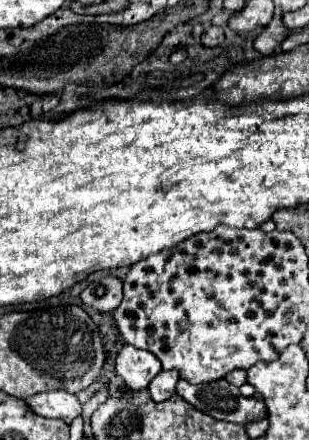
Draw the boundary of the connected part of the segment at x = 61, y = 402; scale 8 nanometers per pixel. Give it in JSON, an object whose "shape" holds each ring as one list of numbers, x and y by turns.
{"shape":[[51,390,51,392,29,396,25,402,39,416,59,418,67,424,71,424,73,418,77,418,81,414,81,404,79,404,77,396,69,394,69,392,61,392,61,390]]}

